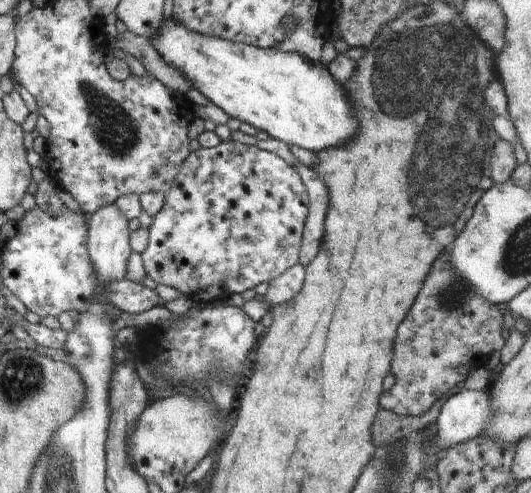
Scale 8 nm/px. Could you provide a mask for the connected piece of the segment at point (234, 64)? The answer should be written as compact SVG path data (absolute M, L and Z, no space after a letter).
M168 18L161 22L157 34L151 43L158 54L169 66L180 70L191 88L201 92L209 102L218 106L231 118L261 129L271 138L299 146L317 153L323 148L341 146L357 134L357 120L351 112L351 104L345 96L343 85L339 84L327 67L320 61L313 62L301 53L279 51L275 46L261 48L238 40L229 40L217 36L205 36L201 32L189 30L183 24Z

